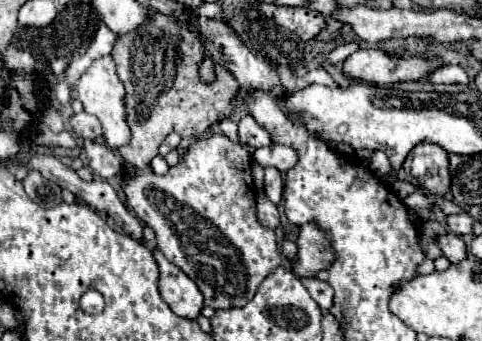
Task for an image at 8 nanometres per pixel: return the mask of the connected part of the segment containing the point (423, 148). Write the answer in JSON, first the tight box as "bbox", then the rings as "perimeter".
{"bbox":[403,143,449,193],"perimeter":[[[423,143],[423,145],[417,145],[417,147],[409,153],[409,157],[407,157],[405,165],[403,165],[403,169],[405,169],[407,175],[409,175],[409,167],[411,167],[411,161],[413,161],[415,155],[425,155],[425,157],[429,157],[429,159],[439,167],[439,171],[441,171],[441,175],[443,175],[441,193],[445,193],[447,187],[449,187],[449,153],[447,153],[445,149],[441,149],[439,145],[431,145],[431,143],[427,143],[427,145],[425,145],[425,143]]]}

